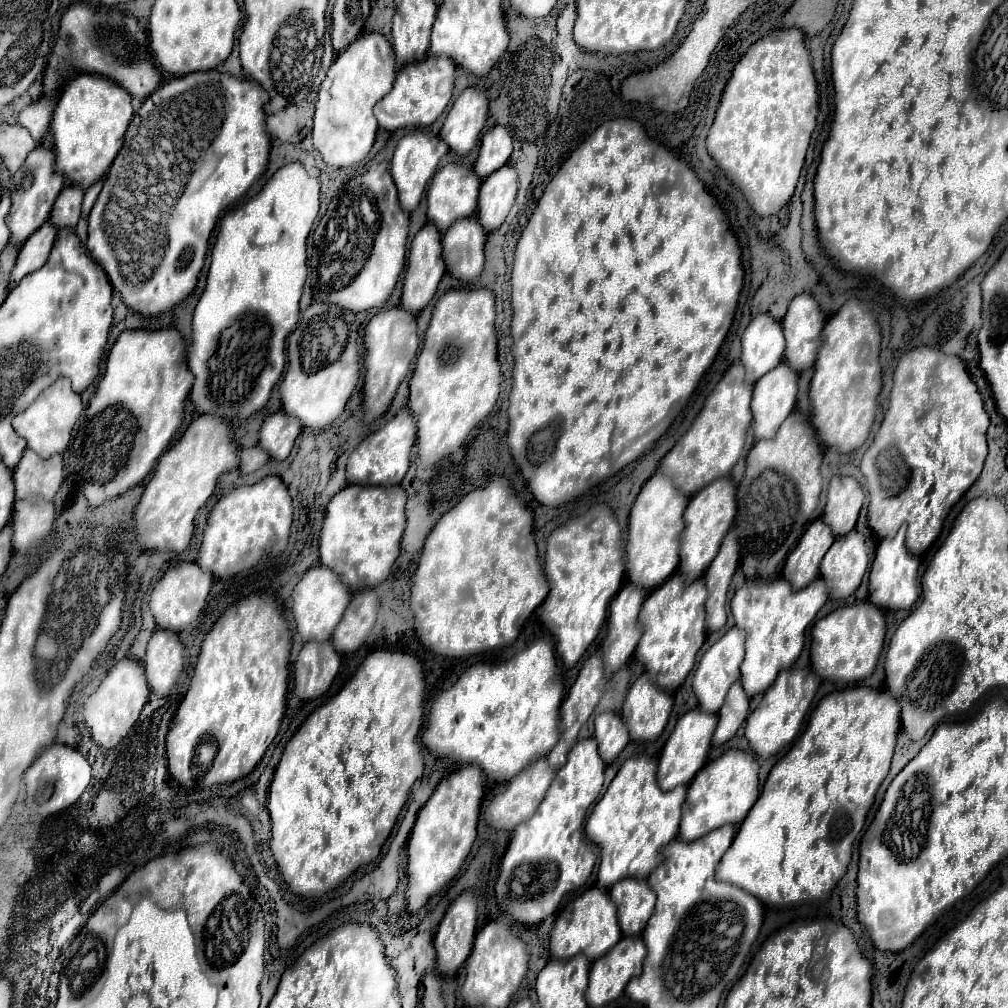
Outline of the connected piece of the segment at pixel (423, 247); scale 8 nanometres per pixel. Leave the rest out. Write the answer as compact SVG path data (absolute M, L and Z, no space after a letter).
M427 223L411 241L411 251L407 259L407 271L403 281L403 295L401 295L401 307L409 313L419 313L437 293L437 285L445 273L445 263L441 257L441 237L433 223Z

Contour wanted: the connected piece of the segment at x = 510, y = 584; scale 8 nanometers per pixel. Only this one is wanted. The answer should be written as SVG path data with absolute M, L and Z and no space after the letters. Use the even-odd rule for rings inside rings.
M497 477L485 489L467 493L465 499L447 511L429 533L413 577L411 611L419 641L437 655L459 659L487 649L513 645L523 623L545 597L547 579L533 539L533 513L519 501L511 483L505 477Z

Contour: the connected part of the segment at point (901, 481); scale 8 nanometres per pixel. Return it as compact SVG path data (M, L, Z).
M933 347L905 353L893 375L885 419L859 465L871 497L871 529L891 539L907 523L907 549L923 555L939 537L949 509L979 477L987 457L987 427L983 399L959 357L943 355Z

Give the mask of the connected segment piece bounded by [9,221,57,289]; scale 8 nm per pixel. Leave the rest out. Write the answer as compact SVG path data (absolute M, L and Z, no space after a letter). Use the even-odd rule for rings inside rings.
M47 221L47 223L43 223L43 227L39 231L35 231L35 235L31 235L31 239L27 239L27 243L21 245L17 263L15 263L15 267L11 271L11 277L9 277L9 289L17 287L17 283L27 273L43 267L43 263L49 257L51 247L53 247L55 235L57 235L57 229Z

